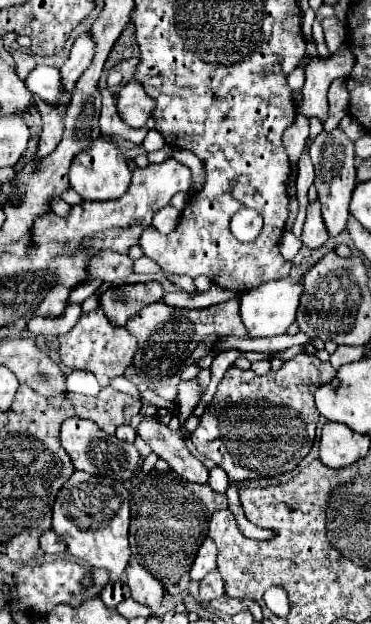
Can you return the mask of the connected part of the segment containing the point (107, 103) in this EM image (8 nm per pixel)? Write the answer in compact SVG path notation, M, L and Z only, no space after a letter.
M100 89L100 93L103 96L103 109L100 111L99 126L103 135L119 135L123 139L129 139L137 145L143 143L145 135L147 135L147 127L141 127L141 129L133 129L129 125L125 125L125 121L121 121L117 109L115 109L115 103L113 103L113 93L109 89Z

